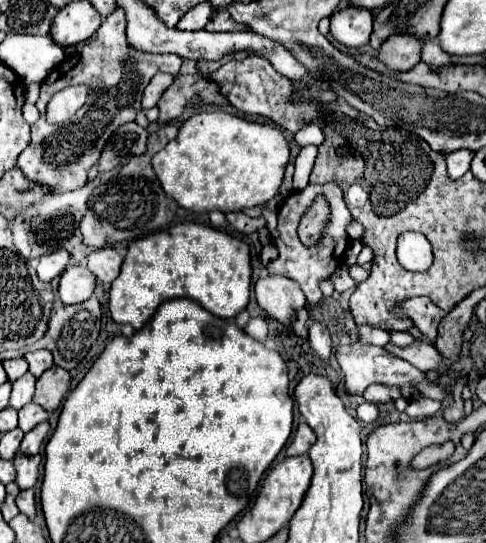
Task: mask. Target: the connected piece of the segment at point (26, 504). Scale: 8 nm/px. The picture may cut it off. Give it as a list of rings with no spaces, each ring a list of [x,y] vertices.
[[[26,489],[26,491],[20,491],[20,495],[16,497],[16,505],[18,509],[28,515],[32,521],[36,517],[36,499],[34,499],[34,489]]]

